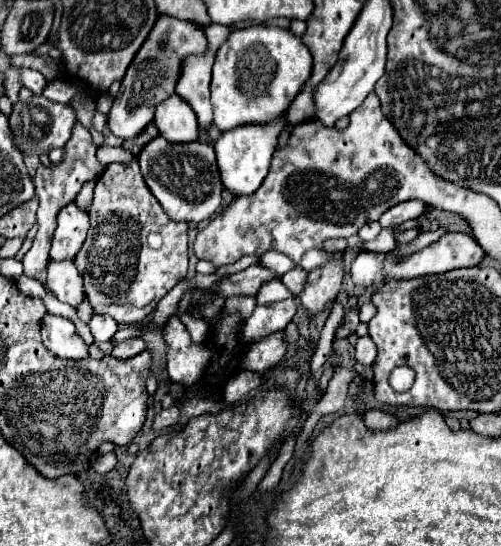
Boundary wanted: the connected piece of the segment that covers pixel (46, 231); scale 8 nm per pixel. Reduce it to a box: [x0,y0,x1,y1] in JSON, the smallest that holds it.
[22,123,104,279]

